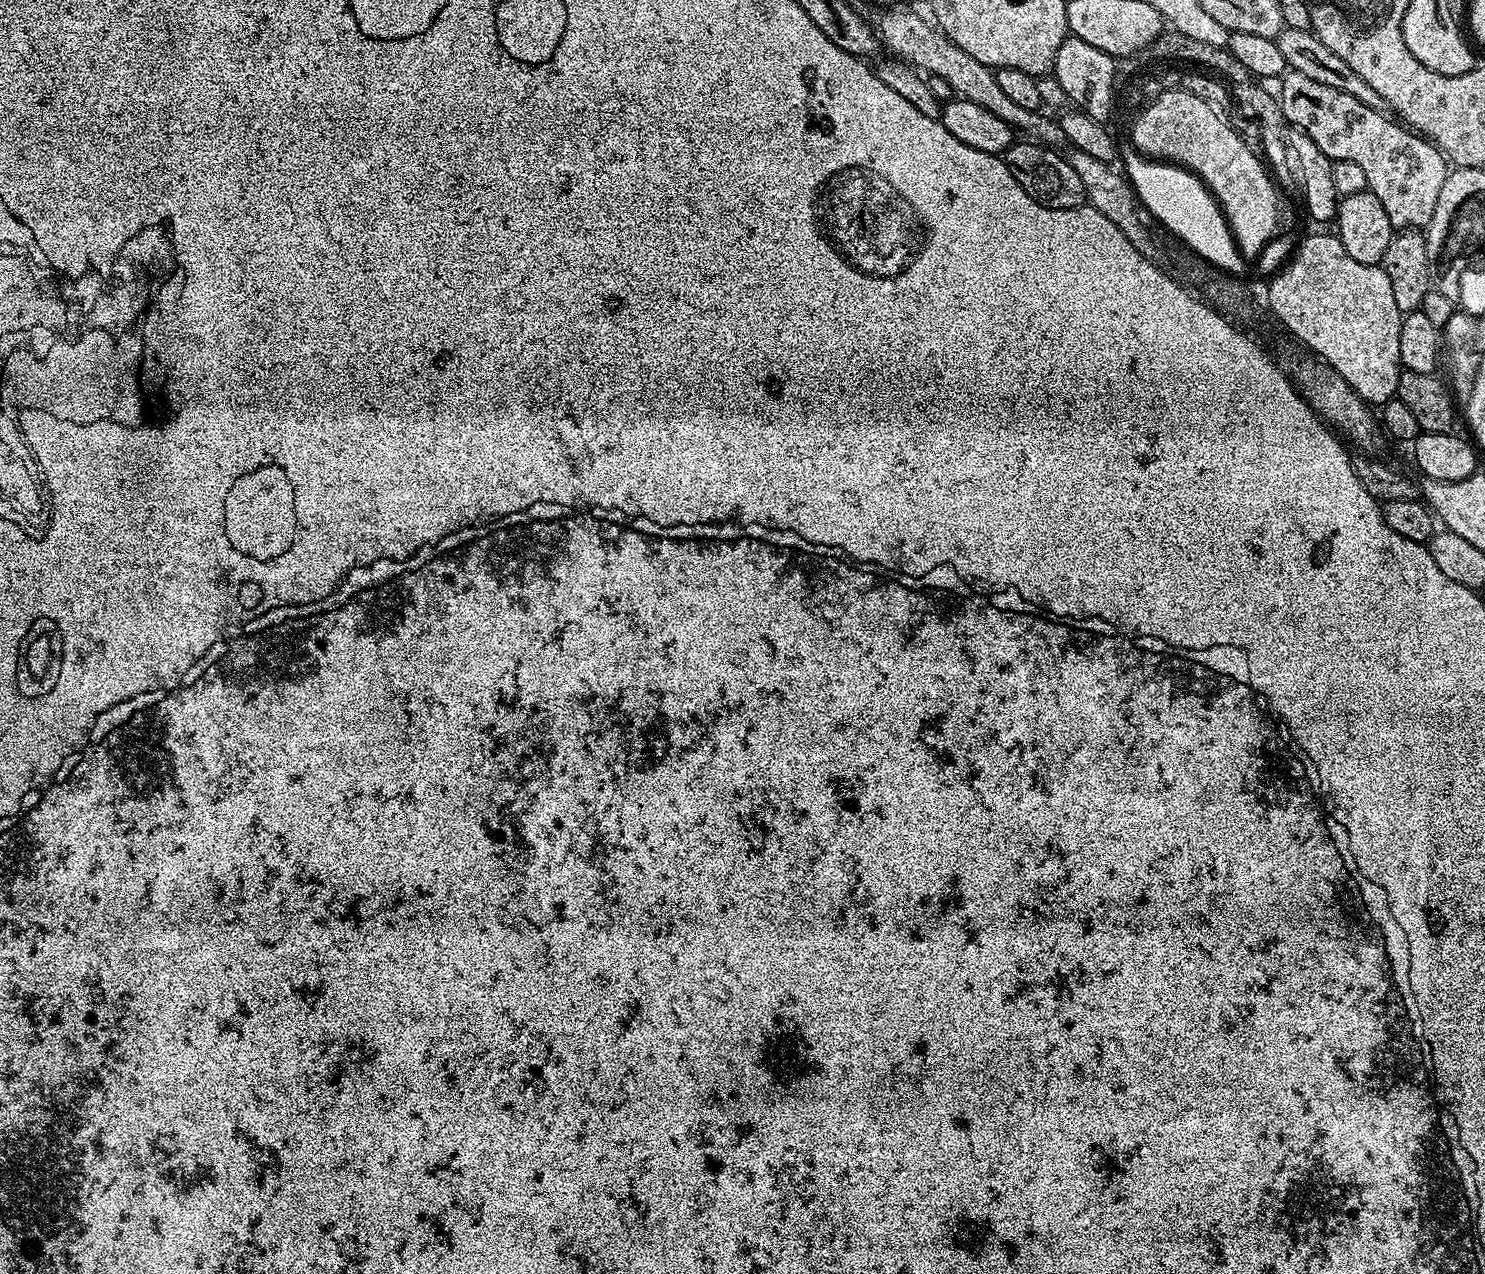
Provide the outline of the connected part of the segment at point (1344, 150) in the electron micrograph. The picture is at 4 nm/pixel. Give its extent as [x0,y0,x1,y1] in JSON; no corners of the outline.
[1278,71,1450,230]

